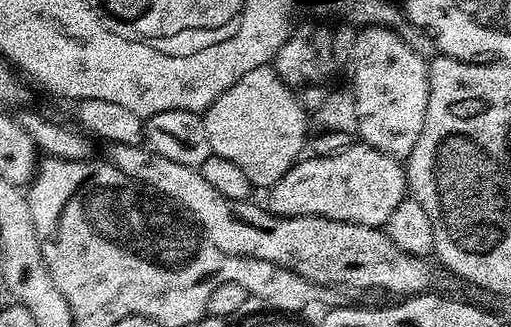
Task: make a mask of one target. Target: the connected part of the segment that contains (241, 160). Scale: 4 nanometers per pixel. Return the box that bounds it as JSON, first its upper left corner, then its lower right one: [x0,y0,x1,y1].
[203,65,307,189]

